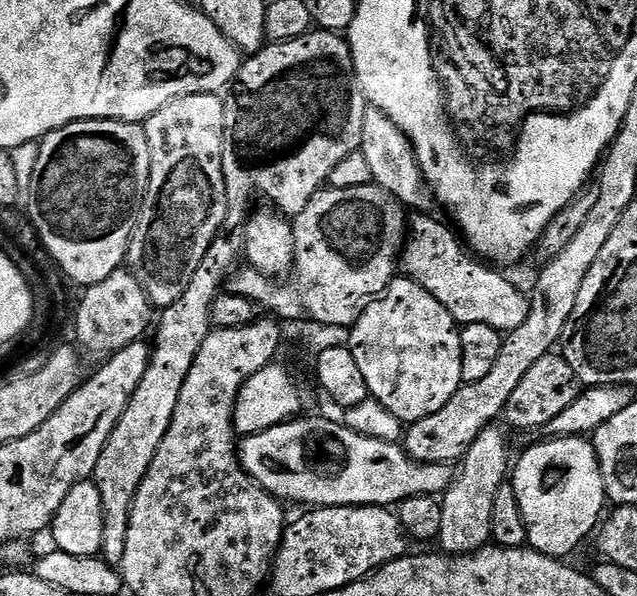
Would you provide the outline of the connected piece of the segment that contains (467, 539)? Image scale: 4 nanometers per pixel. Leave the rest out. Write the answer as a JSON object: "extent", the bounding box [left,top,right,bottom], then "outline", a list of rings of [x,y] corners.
{"extent":[437,427,512,554],"outline":[[[498,427],[480,431],[472,447],[468,447],[468,451],[460,458],[460,468],[457,470],[454,485],[440,497],[442,520],[437,544],[443,554],[475,553],[477,549],[487,548],[491,544],[492,503],[496,503],[498,488],[507,484],[511,469],[512,457],[506,454],[505,435]]]}

